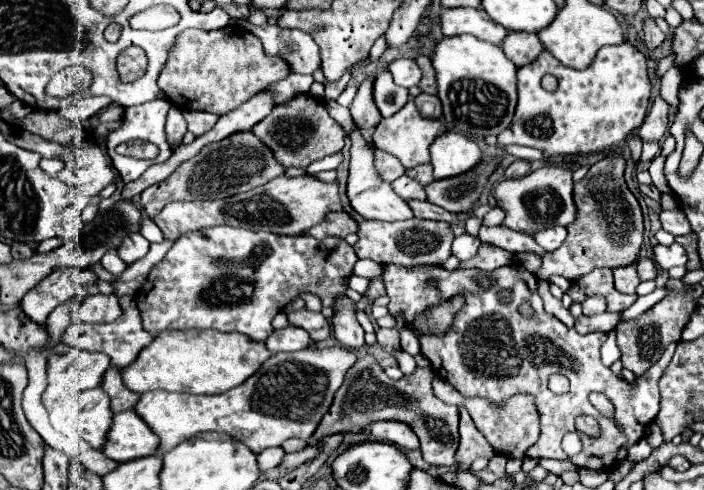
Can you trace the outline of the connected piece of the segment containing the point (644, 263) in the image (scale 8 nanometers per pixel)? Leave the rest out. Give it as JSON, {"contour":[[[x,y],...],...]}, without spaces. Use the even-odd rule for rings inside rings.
{"contour":[[[651,258],[639,260],[639,276],[641,276],[641,280],[653,280],[653,278],[657,278],[657,266],[653,264]]]}

